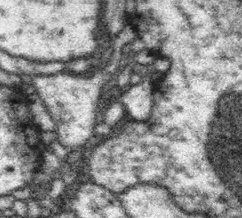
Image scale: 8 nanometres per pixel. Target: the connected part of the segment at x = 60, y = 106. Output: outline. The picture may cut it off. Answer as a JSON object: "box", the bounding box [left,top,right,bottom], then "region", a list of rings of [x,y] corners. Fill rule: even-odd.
{"box":[32,23,138,150],"region":[[[128,23],[122,31],[112,40],[112,56],[107,65],[100,71],[93,72],[91,77],[60,72],[54,75],[32,76],[33,86],[47,108],[52,120],[56,123],[56,135],[58,142],[64,148],[76,150],[90,138],[95,136],[96,112],[98,111],[98,98],[103,92],[102,87],[116,72],[120,72],[120,66],[126,64],[126,58],[122,56],[122,47],[138,37],[137,31]]]}

